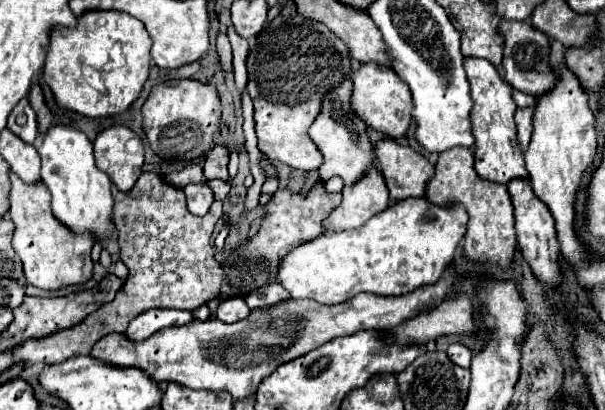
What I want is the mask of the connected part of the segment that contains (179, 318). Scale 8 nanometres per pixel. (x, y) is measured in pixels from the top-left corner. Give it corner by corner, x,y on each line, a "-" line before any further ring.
156,308
141,313
139,317
135,317
125,335
131,341
143,341
147,337
151,337
155,331
171,327
171,325
187,325
189,321
193,321
193,313
188,310
164,309

